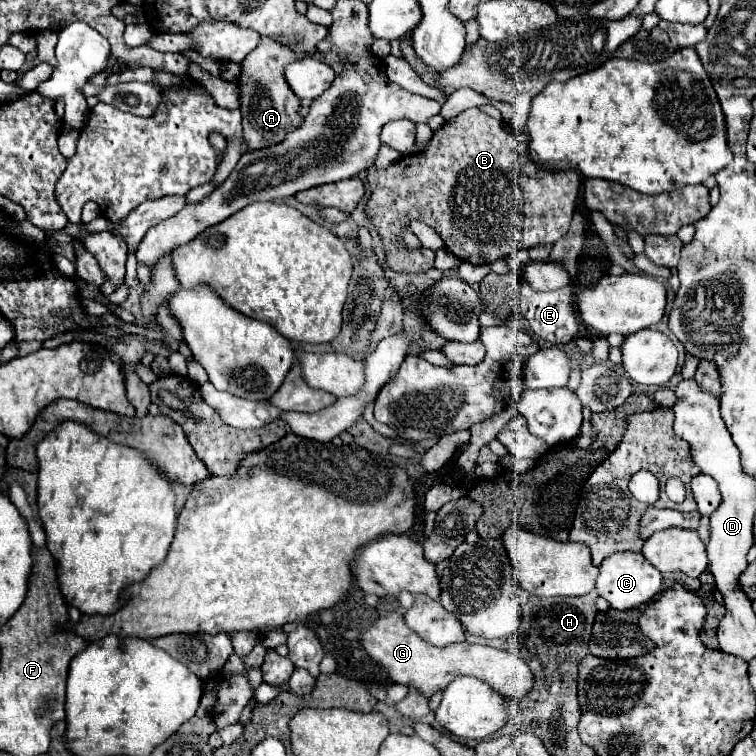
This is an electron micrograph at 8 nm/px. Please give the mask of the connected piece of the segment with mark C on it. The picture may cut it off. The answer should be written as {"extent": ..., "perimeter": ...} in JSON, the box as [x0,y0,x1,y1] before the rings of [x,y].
{"extent":[597,551,661,609],"perimeter":[[[625,551],[625,553],[615,553],[605,563],[599,567],[599,577],[597,577],[597,593],[609,601],[613,609],[631,609],[639,607],[643,603],[649,603],[659,591],[661,591],[661,573],[641,555],[635,551]]]}

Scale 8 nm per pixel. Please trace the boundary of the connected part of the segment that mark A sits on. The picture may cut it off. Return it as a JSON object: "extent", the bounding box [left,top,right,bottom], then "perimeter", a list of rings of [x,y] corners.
{"extent":[239,37,301,151],"perimeter":[[[261,37],[261,43],[241,63],[243,73],[239,79],[239,103],[243,113],[245,141],[253,151],[269,147],[265,145],[267,141],[273,143],[283,141],[285,135],[301,123],[301,117],[297,115],[299,97],[293,91],[289,93],[289,85],[283,77],[283,67],[287,63],[293,63],[295,59],[297,57],[293,55],[293,51],[289,51],[285,45],[269,37]]]}

